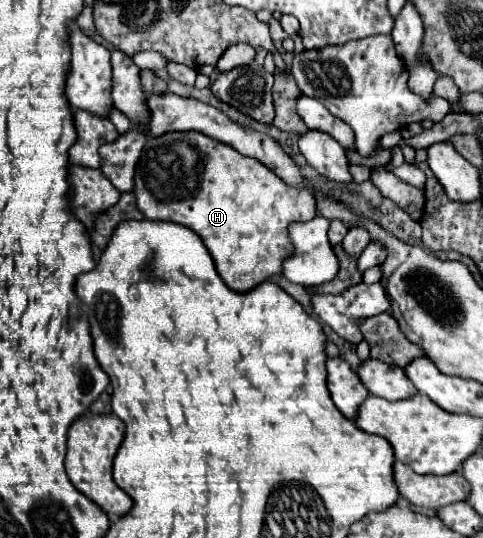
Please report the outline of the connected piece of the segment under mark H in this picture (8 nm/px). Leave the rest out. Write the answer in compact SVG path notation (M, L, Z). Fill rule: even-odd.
M168 132L148 138L134 174L134 196L138 210L148 220L170 220L194 230L214 258L220 278L236 292L248 292L272 274L280 274L282 258L292 252L286 234L288 224L316 216L316 198L310 190L288 186L256 158L244 156L200 132Z

